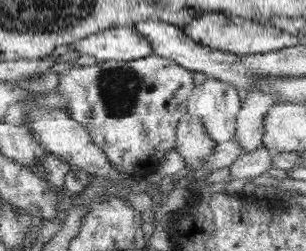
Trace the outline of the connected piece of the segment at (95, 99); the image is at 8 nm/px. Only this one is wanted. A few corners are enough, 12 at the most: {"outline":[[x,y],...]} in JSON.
{"outline":[[155,54],[63,70],[121,171],[175,150],[194,72]]}

